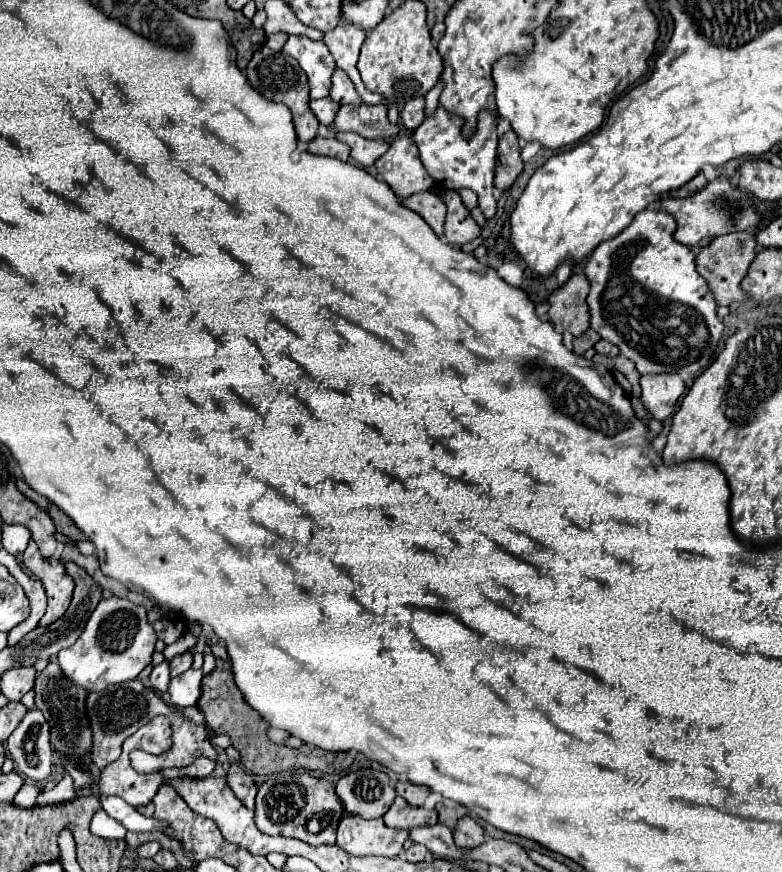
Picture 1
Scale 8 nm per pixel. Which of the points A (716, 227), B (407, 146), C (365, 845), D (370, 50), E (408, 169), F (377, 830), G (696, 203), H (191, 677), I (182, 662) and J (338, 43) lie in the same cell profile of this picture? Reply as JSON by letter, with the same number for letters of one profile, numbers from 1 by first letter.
{"A":1,"B":2,"C":3,"D":4,"E":2,"F":3,"G":1,"H":5,"I":6,"J":7}

